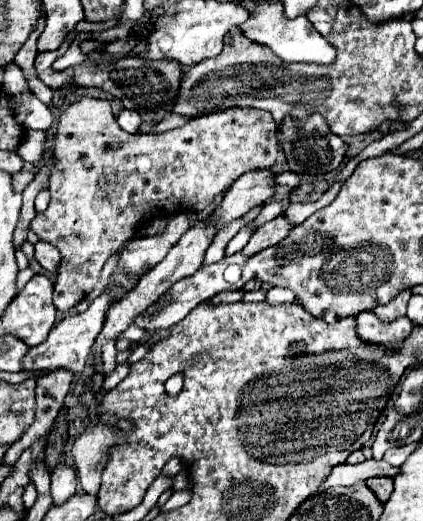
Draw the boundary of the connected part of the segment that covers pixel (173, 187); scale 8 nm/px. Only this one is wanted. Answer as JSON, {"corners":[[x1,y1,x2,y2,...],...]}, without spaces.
{"corners":[[84,96,78,102,74,102,70,108,60,112,60,120,56,124,56,130,58,132,56,132,56,136,52,140,52,148,54,148,54,156,56,156,56,166,54,166,52,176,50,176,50,196,52,196,52,200,50,200,48,210,38,214,30,222,30,228,38,234,40,240,48,240,50,244,54,244,60,250,62,260,60,260,60,264,56,268,56,278,54,278,54,306,60,312,68,312,76,302,86,298,86,294,98,282,102,266,106,264,106,260,114,252,118,252,120,246,138,232,138,228,142,228,148,220,152,220,152,216,156,216,158,212,164,212,166,202,168,202,168,210,174,210,174,212,202,212,238,176,242,176,248,170,270,168,276,162,276,156,278,156,278,140,276,140,278,128,276,128,276,122,272,120,272,114,264,112,264,110,252,110,252,108,232,108,232,110,222,110,222,112,216,112,216,114,206,114,206,116,200,116,196,120,188,120,182,128,176,128,176,130,170,130,170,132,162,132,162,134,128,134,116,124,116,118,114,118,114,114,110,110,110,102,108,100,94,100,94,98]]}

